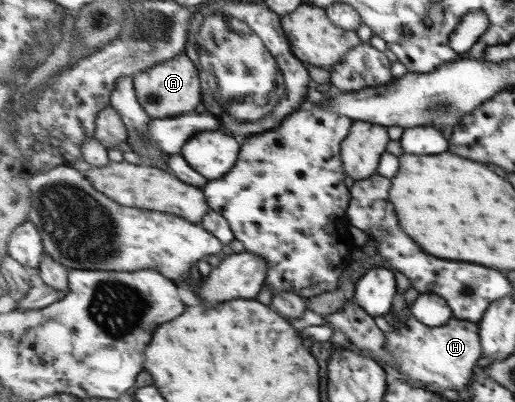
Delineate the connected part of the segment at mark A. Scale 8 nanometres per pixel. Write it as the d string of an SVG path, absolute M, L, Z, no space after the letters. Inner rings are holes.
M187 54L160 62L157 66L137 74L133 79L139 102L153 119L178 117L193 112L201 104L199 72Z

